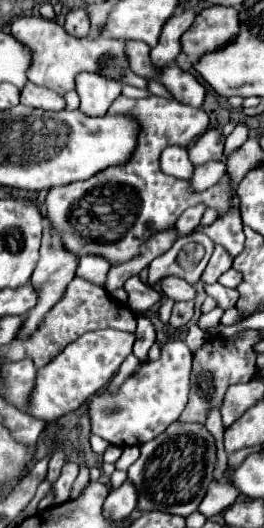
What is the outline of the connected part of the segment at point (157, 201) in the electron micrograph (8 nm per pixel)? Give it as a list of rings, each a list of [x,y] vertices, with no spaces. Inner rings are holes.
[[[120,95],[112,107],[110,115],[132,115],[140,123],[138,147],[126,165],[110,167],[86,181],[68,183],[62,187],[52,187],[46,197],[48,219],[52,227],[64,237],[64,243],[76,255],[104,255],[110,265],[126,263],[140,253],[142,243],[160,229],[176,223],[184,209],[204,201],[224,213],[230,205],[230,177],[222,177],[218,185],[210,191],[194,193],[188,181],[168,177],[160,171],[158,159],[168,145],[190,145],[196,135],[202,135],[208,127],[208,115],[202,109],[182,105],[174,99],[146,97],[146,99],[126,99]]]

